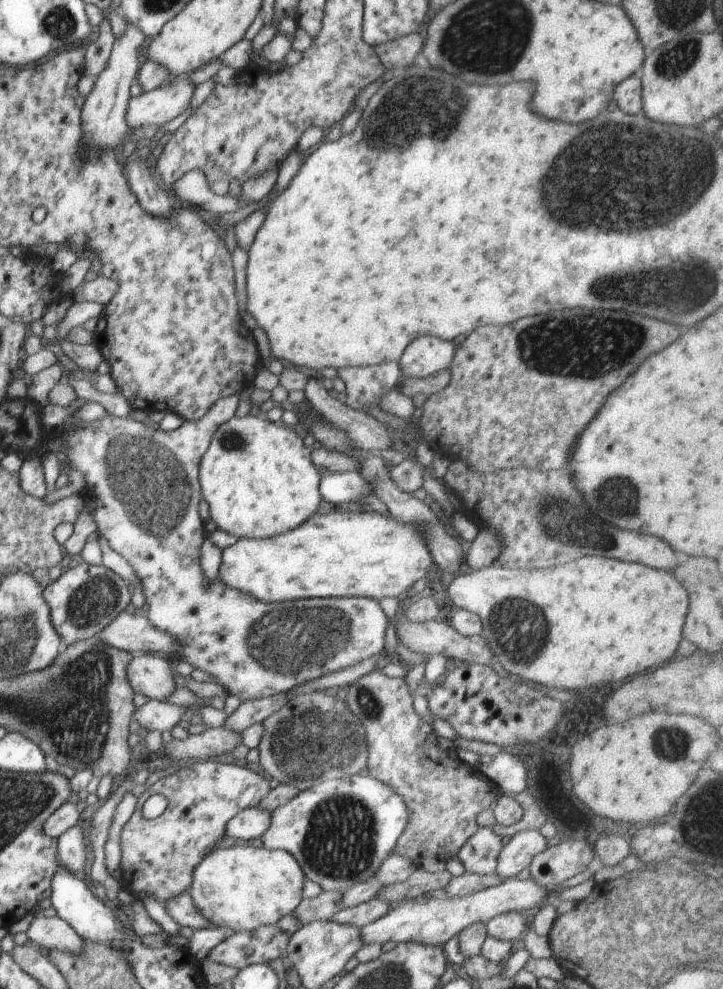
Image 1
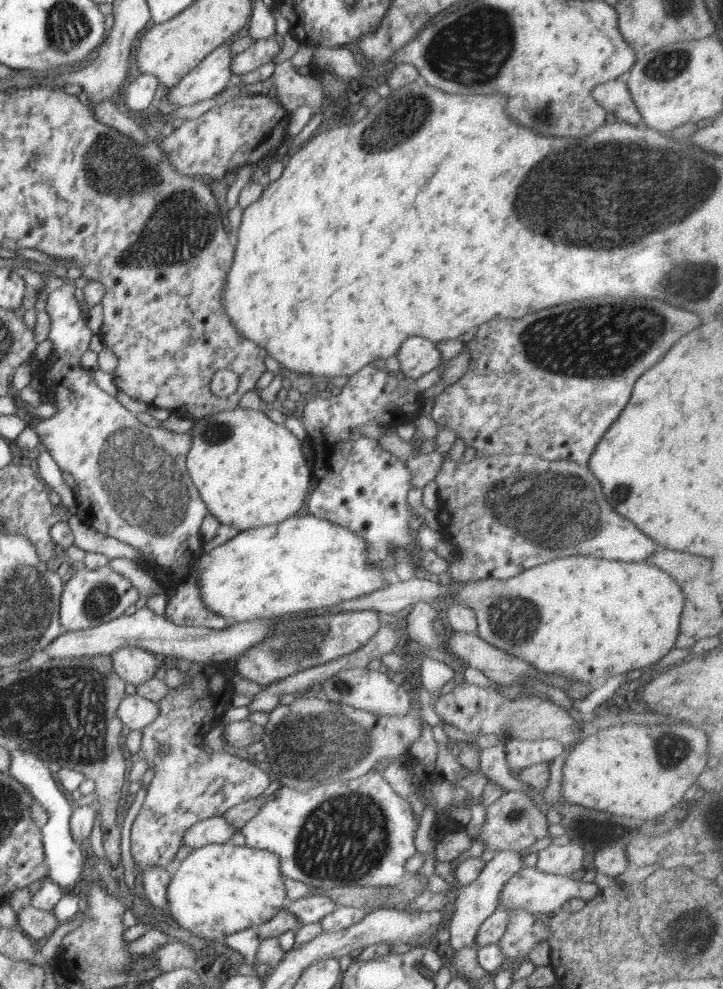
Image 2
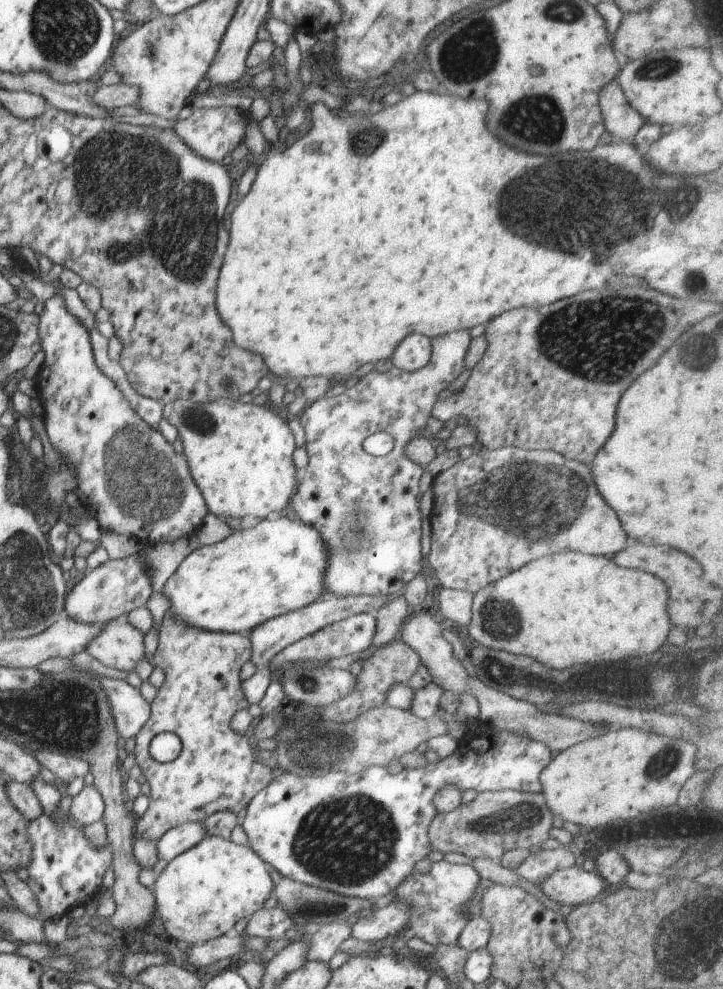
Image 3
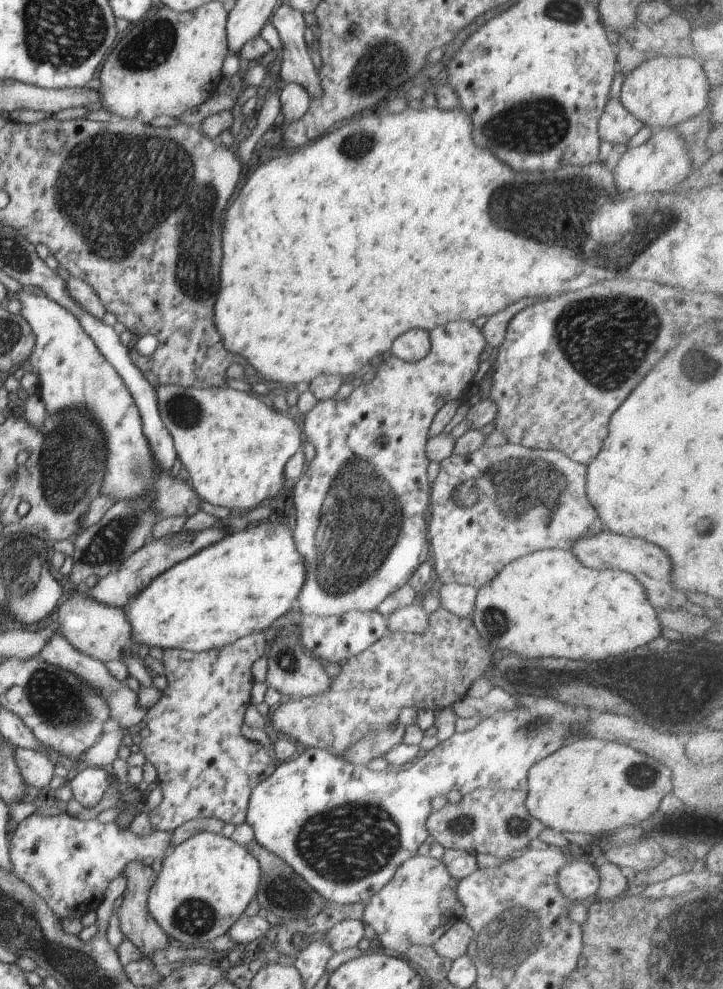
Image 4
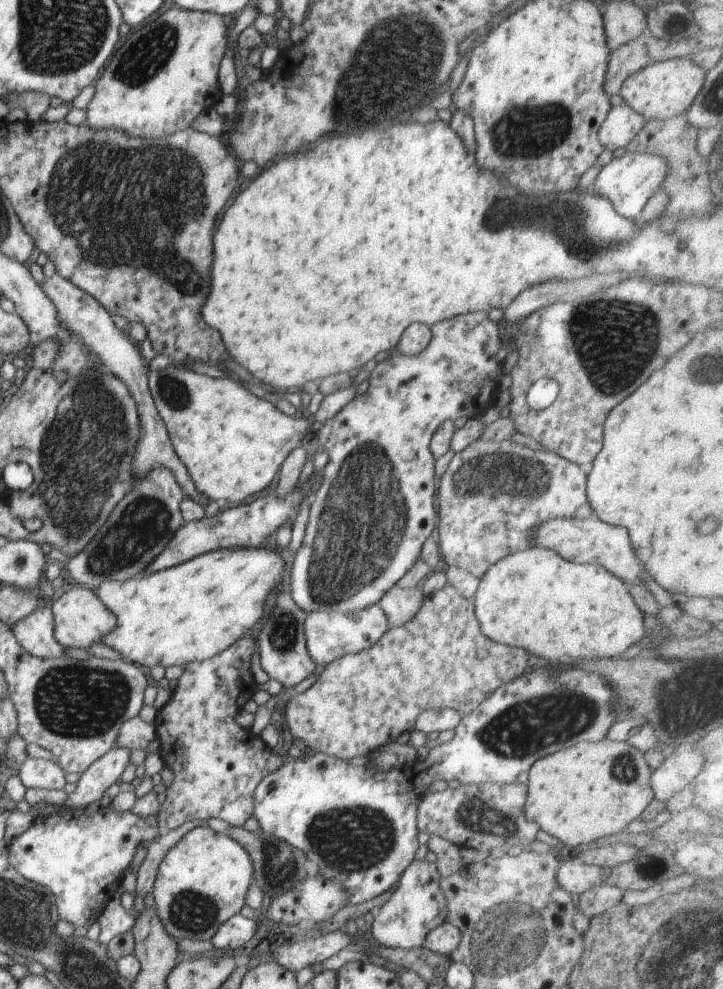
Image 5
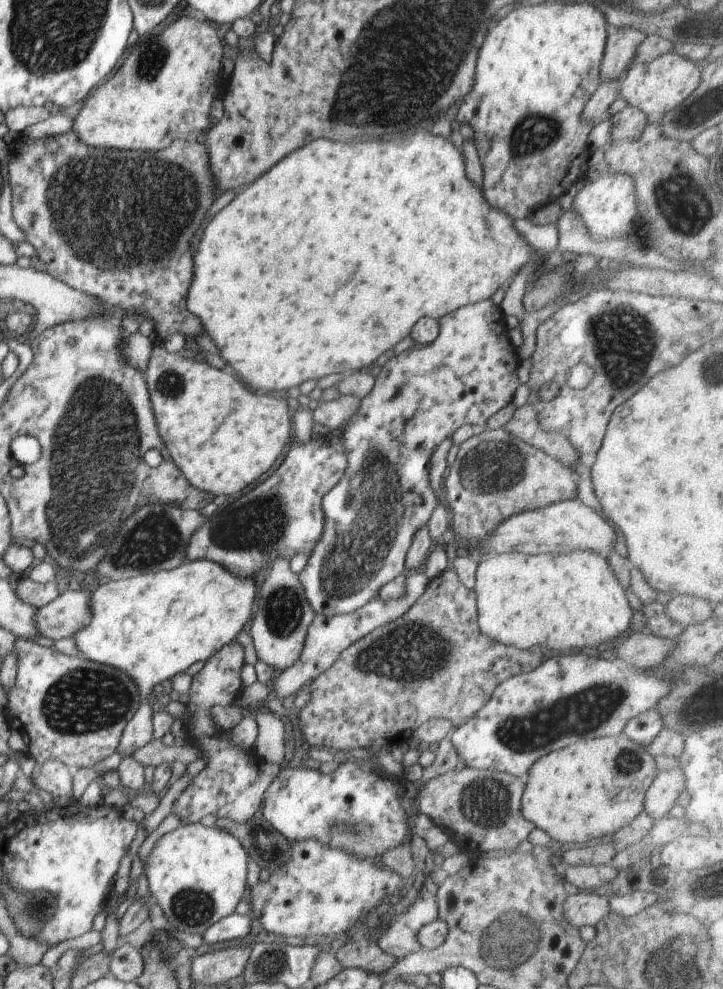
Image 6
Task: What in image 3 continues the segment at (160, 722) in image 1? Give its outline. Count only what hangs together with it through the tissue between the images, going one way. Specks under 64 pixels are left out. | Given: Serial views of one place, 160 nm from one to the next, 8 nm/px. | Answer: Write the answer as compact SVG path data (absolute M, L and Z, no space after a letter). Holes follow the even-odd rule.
M94 676L101 682L109 698L118 735L125 739L136 736L150 718L151 703L127 681Z

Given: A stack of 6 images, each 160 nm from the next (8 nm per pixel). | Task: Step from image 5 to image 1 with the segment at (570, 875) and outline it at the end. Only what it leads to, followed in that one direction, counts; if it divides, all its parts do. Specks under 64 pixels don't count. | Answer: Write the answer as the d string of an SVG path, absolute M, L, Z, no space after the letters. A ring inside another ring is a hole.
M516 876L508 878L498 886L490 887L480 892L463 897L447 897L444 892L435 894L430 900L418 898L416 902L402 904L392 909L388 914L380 917L369 925L360 928L363 944L378 943L384 946L386 941L398 945L408 941L420 944L443 947L453 936L467 926L484 923L492 917L507 912L516 911L524 915L531 914L547 899L549 888L541 887L532 878L517 880Z

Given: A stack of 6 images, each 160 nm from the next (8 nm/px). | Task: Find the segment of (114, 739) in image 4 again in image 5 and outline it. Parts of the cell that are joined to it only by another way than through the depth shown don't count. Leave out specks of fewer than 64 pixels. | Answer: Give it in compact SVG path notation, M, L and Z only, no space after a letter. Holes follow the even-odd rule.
M139 717L130 718L120 726L115 746L124 746L124 748L130 748L130 750L146 750L149 744L157 738L155 724L148 724Z

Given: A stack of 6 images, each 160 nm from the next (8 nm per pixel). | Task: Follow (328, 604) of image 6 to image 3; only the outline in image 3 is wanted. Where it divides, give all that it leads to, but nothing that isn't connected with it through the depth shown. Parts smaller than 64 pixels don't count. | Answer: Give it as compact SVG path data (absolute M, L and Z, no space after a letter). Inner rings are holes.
M454 332L433 338L431 359L420 370L406 373L393 368L390 372L382 373L374 369L360 377L352 388L346 388L342 394L310 400L302 410L299 422L304 427L304 447L309 463L299 476L297 491L290 504L298 520L319 530L329 547L325 574L326 598L372 595L381 600L384 595L397 596L405 589L405 584L426 571L420 547L423 515L418 490L418 481L425 470L423 466L409 460L405 444L409 444L414 437L422 436L420 430L425 429L431 410L438 402L438 394L463 372L471 340L468 332ZM382 431L393 436L395 446L390 454L381 458L372 457L364 450L364 441L371 434Z

